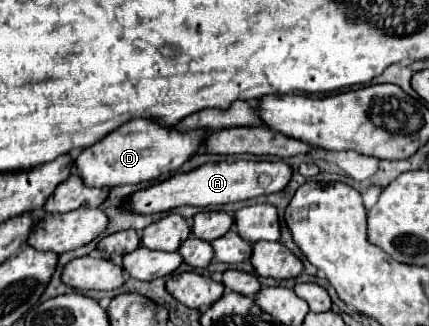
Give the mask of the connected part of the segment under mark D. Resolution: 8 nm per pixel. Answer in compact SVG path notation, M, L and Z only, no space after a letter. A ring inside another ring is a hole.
M131 118L119 128L111 130L93 146L85 148L73 168L85 186L93 188L113 188L121 184L141 184L151 182L163 174L177 172L183 162L187 162L195 152L199 152L203 134L171 134L171 128L155 126L145 118Z

